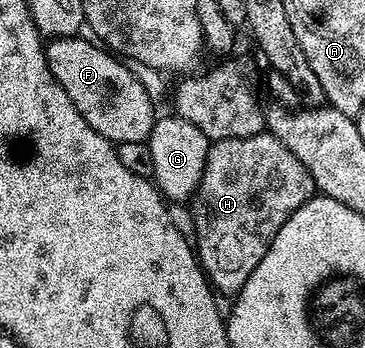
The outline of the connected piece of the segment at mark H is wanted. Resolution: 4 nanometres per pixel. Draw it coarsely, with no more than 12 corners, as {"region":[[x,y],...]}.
{"region":[[266,130],[208,147],[193,247],[233,298],[316,187]]}

